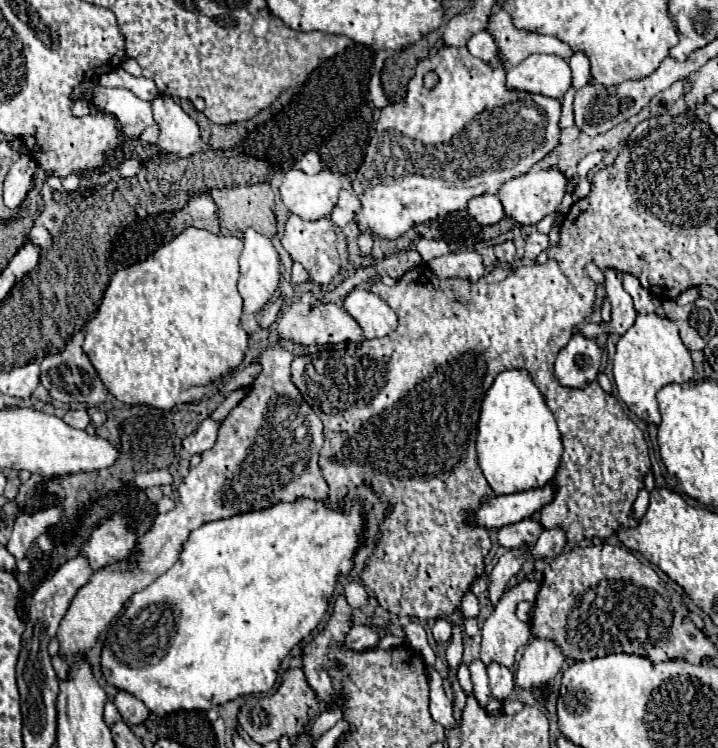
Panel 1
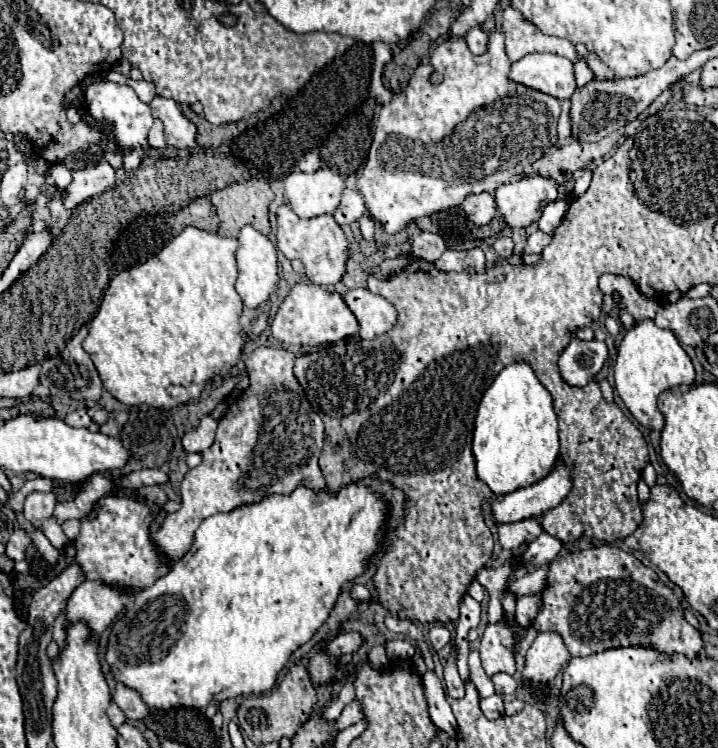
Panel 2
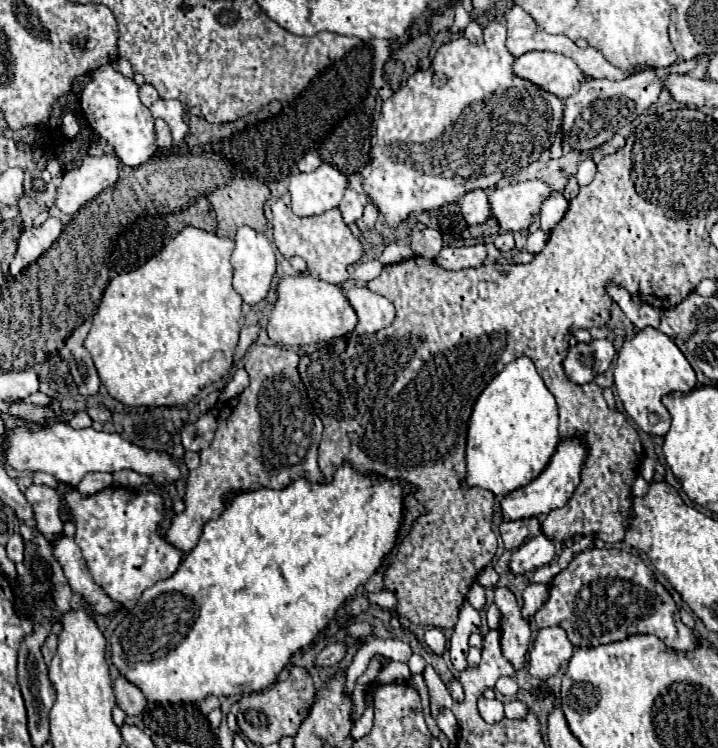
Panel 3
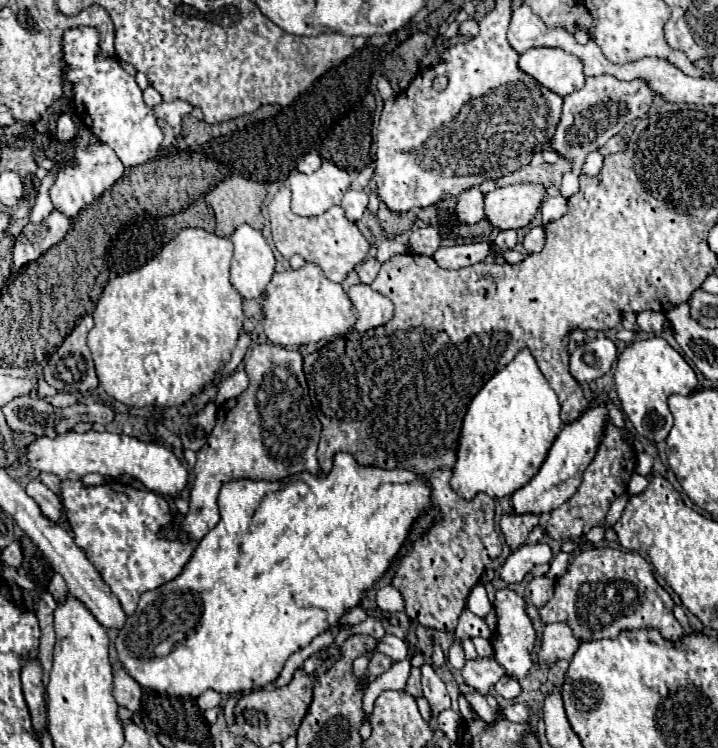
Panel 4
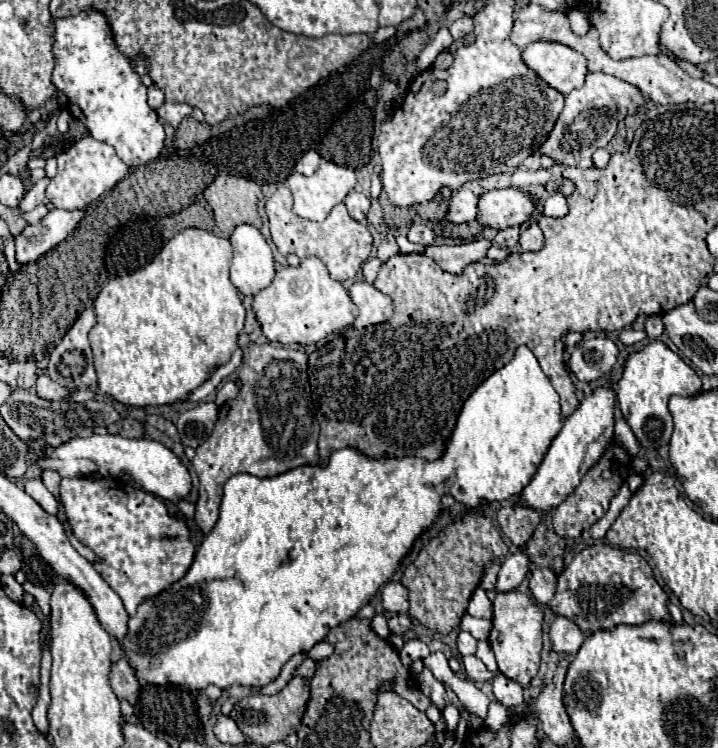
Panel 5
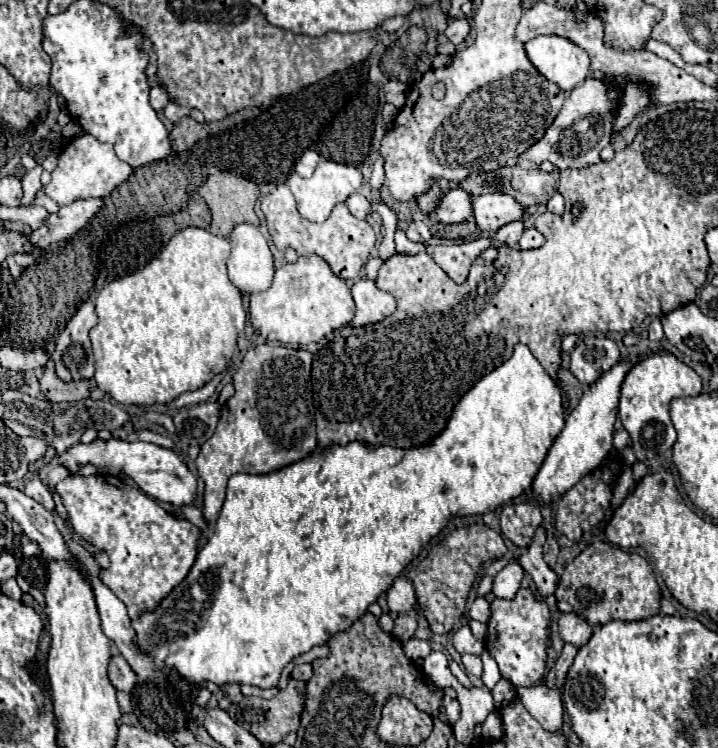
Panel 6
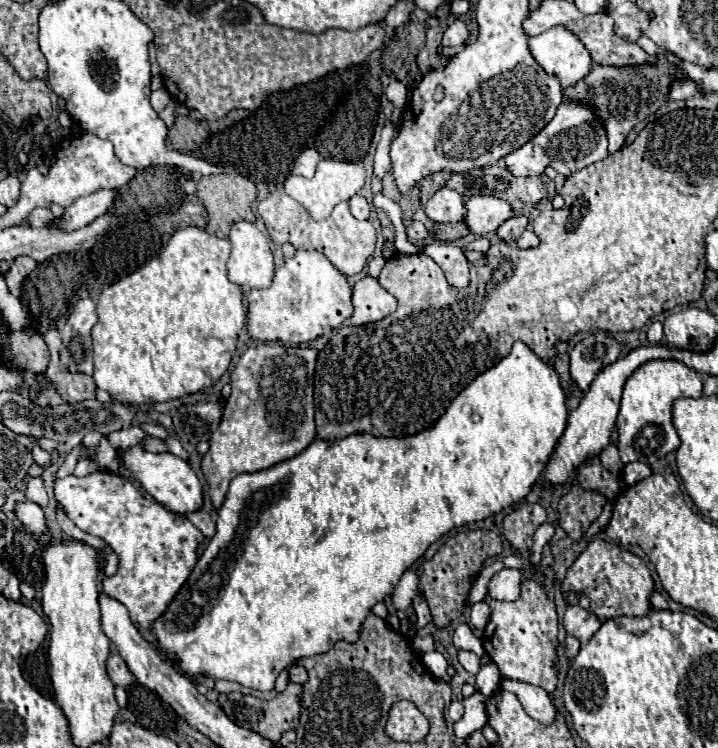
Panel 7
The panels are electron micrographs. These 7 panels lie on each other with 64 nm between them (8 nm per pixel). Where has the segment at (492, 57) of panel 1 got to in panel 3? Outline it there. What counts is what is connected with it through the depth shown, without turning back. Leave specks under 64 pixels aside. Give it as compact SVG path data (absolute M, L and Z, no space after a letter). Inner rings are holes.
M470 22L470 24L466 26L466 30L464 30L464 36L466 36L466 40L470 40L472 44L482 42L482 28L478 26L478 22Z

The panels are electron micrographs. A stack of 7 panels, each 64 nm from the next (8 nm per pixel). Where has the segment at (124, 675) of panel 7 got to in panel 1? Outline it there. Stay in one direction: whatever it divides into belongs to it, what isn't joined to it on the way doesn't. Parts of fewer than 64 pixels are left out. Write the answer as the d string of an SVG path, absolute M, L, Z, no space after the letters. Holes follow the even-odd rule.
M118 692L116 698L114 698L114 704L122 716L122 720L128 724L128 726L136 726L136 724L142 724L146 718L148 718L148 708L138 700L134 698L132 694L128 692Z

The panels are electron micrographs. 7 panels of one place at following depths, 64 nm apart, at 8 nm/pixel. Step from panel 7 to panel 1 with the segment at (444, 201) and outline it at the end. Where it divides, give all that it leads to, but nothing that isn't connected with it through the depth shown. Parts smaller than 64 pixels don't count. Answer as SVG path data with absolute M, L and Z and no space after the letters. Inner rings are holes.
M482 194L476 196L468 202L468 212L472 218L476 218L478 224L488 226L488 224L496 224L502 218L506 218L506 212L502 208L502 202L498 196L490 196L490 194Z

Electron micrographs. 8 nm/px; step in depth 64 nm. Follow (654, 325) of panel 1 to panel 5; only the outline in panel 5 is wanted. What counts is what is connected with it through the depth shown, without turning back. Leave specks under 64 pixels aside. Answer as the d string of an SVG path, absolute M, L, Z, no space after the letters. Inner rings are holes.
M656 340L646 344L642 350L626 356L624 368L616 386L618 386L616 396L620 400L622 414L626 422L630 422L630 428L634 436L638 438L640 446L658 450L660 446L670 442L670 436L674 430L672 416L668 412L668 398L672 394L694 396L700 392L702 382L698 374L676 352L672 352L662 340Z

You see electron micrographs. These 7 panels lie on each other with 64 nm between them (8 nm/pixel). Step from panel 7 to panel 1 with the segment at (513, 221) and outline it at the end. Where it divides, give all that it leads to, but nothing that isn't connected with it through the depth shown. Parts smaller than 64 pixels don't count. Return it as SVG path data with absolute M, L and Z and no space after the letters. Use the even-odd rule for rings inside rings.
M514 242L498 244L498 246L494 246L494 252L496 252L496 258L498 258L502 264L512 264L512 262L516 260L516 248L514 248Z

